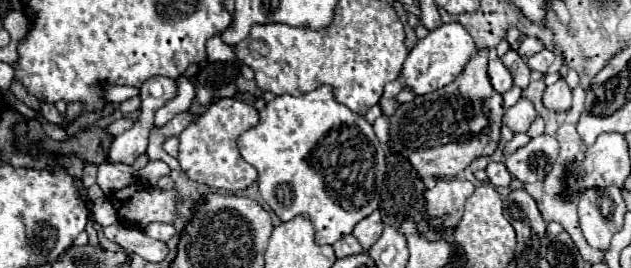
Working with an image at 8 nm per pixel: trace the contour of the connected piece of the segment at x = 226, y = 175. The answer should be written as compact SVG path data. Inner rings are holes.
M223 98L215 104L211 104L211 108L199 116L199 120L195 124L189 124L179 140L179 164L183 168L183 172L201 184L207 184L209 188L215 190L227 190L227 192L237 192L247 188L249 184L253 184L257 180L257 170L247 164L239 150L237 150L237 138L253 128L259 120L257 110L253 110L251 106L235 100L235 98Z

